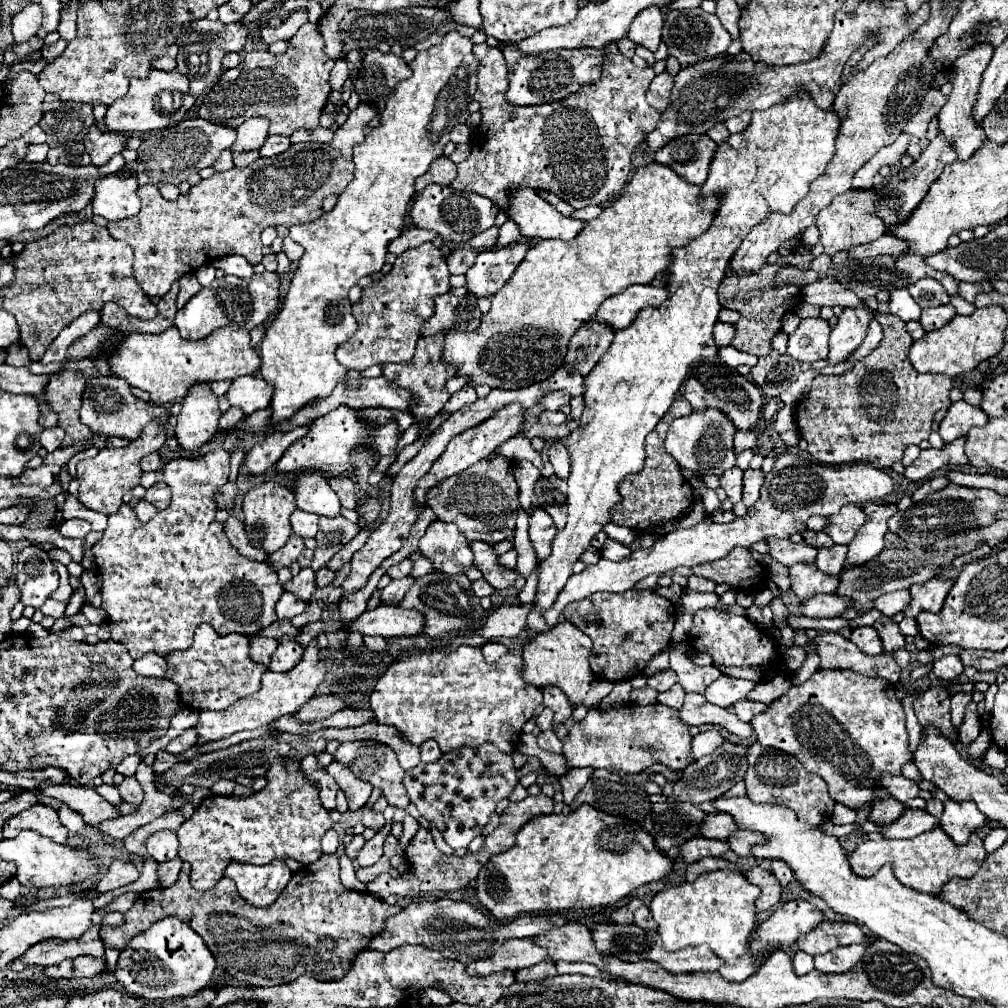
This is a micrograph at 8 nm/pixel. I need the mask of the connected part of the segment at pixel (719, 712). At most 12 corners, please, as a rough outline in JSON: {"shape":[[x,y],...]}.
{"shape":[[686,694],[680,718],[688,726],[718,724],[740,740],[752,736],[748,722]]}

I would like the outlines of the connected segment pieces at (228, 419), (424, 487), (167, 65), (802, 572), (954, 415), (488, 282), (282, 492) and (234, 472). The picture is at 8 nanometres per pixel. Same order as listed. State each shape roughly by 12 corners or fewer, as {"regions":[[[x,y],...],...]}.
{"regions":[[[232,406],[220,418],[220,430],[232,430],[242,418],[242,410]],[[520,404],[468,428],[420,478],[416,504],[428,488],[490,456],[518,434]],[[172,44],[164,56],[152,60],[156,70],[176,68],[178,46]],[[812,564],[790,568],[792,592],[800,600],[834,594],[840,584]],[[960,400],[948,408],[938,432],[944,442],[984,426],[982,408]],[[528,242],[480,252],[466,272],[474,296],[492,296],[508,282]],[[250,488],[242,500],[250,544],[268,554],[292,534],[292,488]],[[245,450],[230,454],[230,482],[236,482]]]}

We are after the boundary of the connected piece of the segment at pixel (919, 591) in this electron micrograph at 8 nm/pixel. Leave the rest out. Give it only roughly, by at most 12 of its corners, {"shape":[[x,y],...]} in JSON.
{"shape":[[930,580],[910,588],[906,618],[940,612],[952,580]]}

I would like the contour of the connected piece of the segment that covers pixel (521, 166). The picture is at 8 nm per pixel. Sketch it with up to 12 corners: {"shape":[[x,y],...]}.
{"shape":[[476,44],[482,122],[456,190],[614,202],[660,112],[656,76],[606,44],[596,84],[512,106]]}

